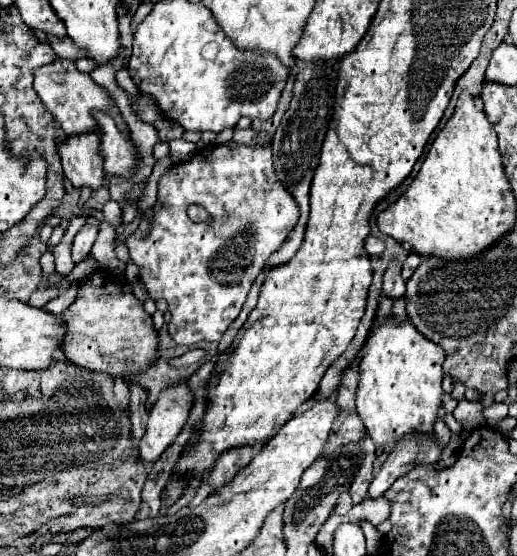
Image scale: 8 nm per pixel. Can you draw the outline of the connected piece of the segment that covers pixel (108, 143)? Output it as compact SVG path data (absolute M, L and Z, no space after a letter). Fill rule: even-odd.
M95 111L93 117L97 119L99 127L103 129L103 139L101 139L101 153L105 157L105 173L109 175L121 175L121 177L129 177L131 171L135 169L135 149L131 139L127 139L115 125L113 117L103 113L103 111Z

